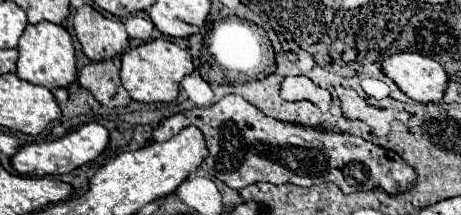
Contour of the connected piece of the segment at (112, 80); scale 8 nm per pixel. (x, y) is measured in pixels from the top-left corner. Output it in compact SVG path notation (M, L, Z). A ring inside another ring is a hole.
M112 60L84 66L78 74L78 82L80 86L88 88L102 106L110 108L110 102L132 102L130 94L120 82L120 70Z

